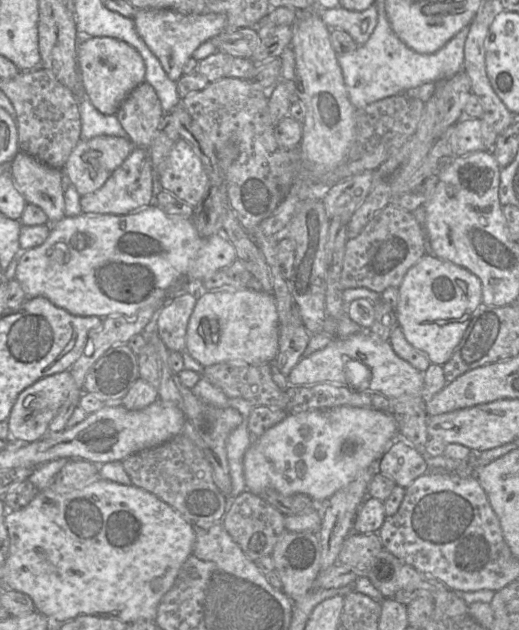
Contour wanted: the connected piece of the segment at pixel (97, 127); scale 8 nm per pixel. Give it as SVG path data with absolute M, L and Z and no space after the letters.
M79 98L78 109L81 121L80 140L89 140L97 136L128 138L116 114L100 113L87 98Z

